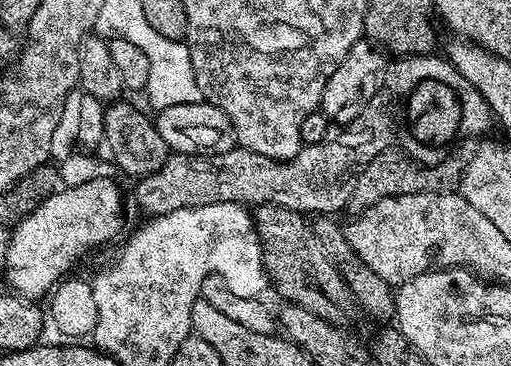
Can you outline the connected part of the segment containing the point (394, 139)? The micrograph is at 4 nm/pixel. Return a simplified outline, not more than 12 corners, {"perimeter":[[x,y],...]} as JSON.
{"perimeter":[[439,54],[393,58],[372,100],[293,159],[239,145],[169,154],[137,182],[148,217],[351,204],[378,153],[440,162],[493,126]]}

